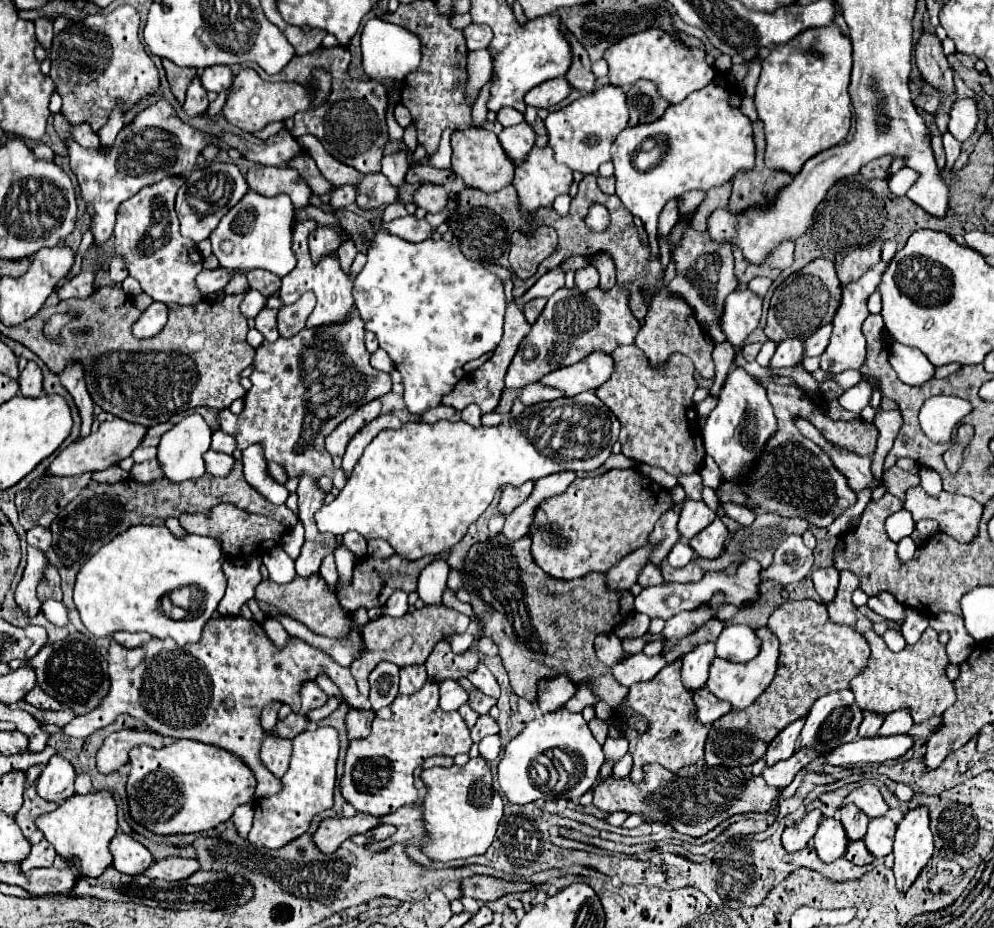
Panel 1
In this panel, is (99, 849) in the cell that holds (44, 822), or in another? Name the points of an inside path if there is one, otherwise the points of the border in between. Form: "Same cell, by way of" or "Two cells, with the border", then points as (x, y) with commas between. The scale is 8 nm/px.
Same cell, by way of (72, 827)

